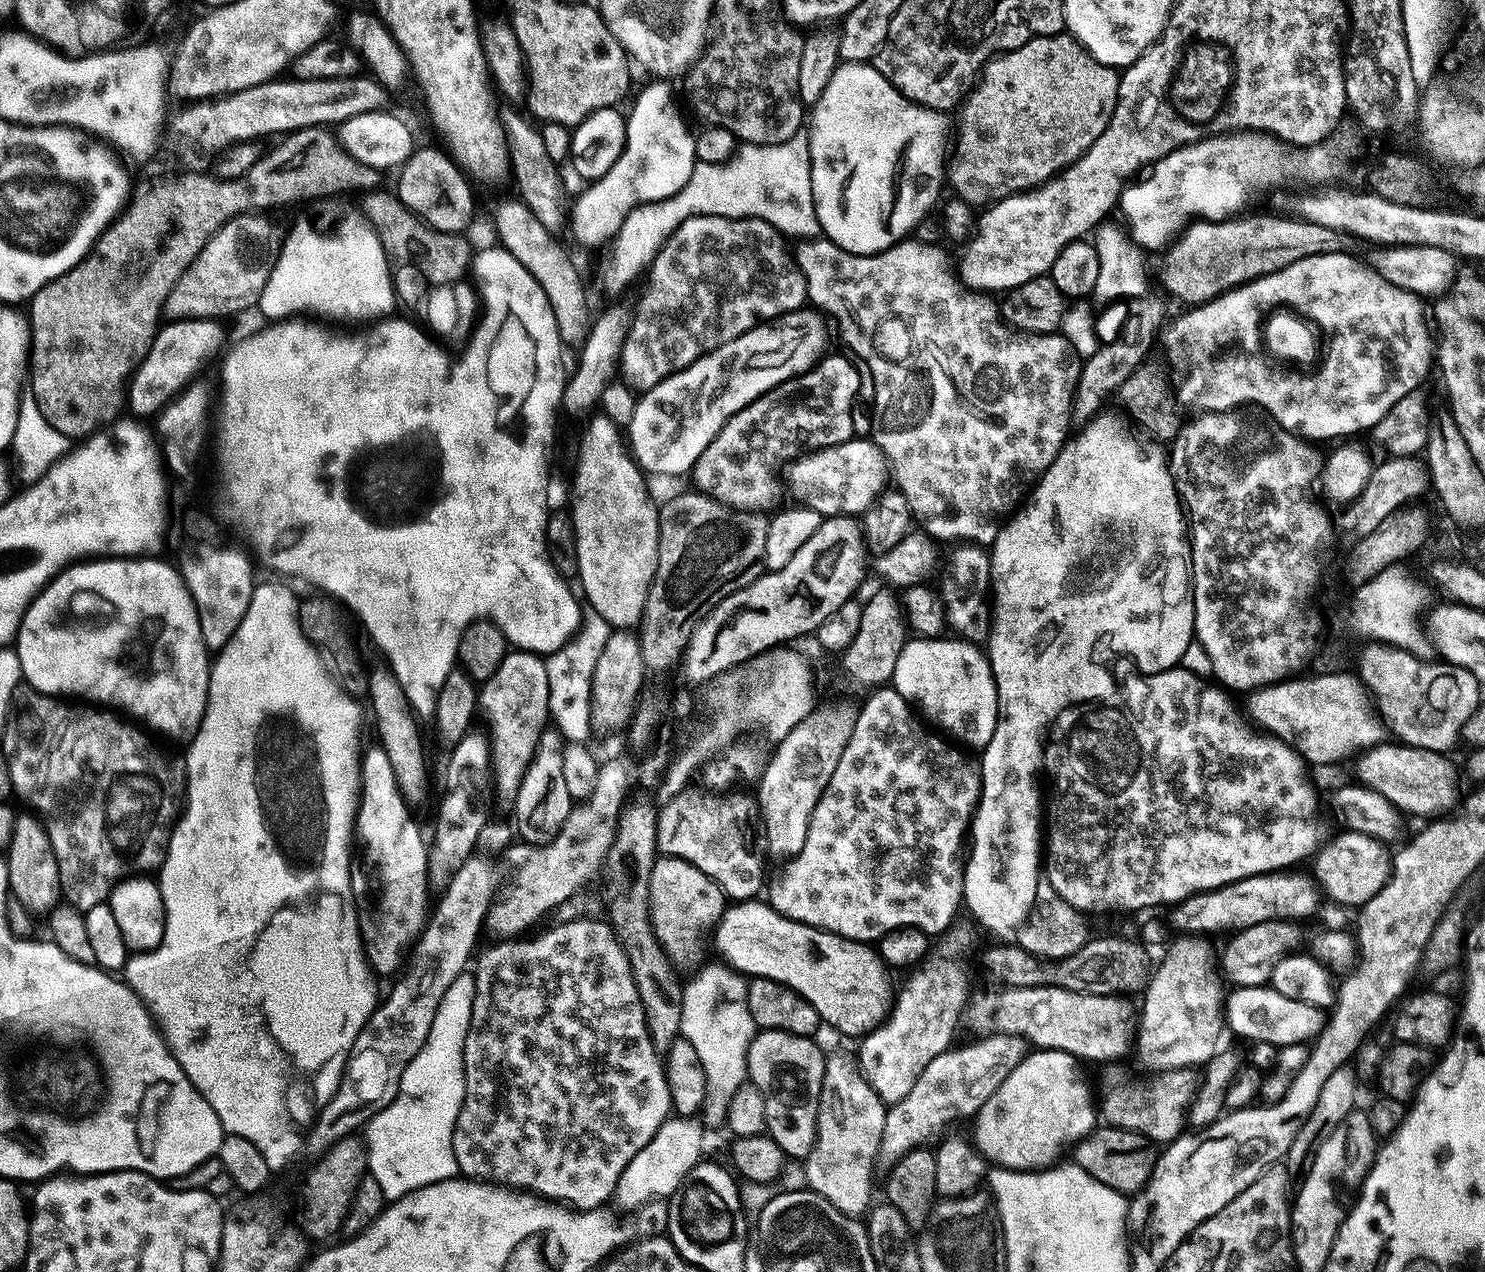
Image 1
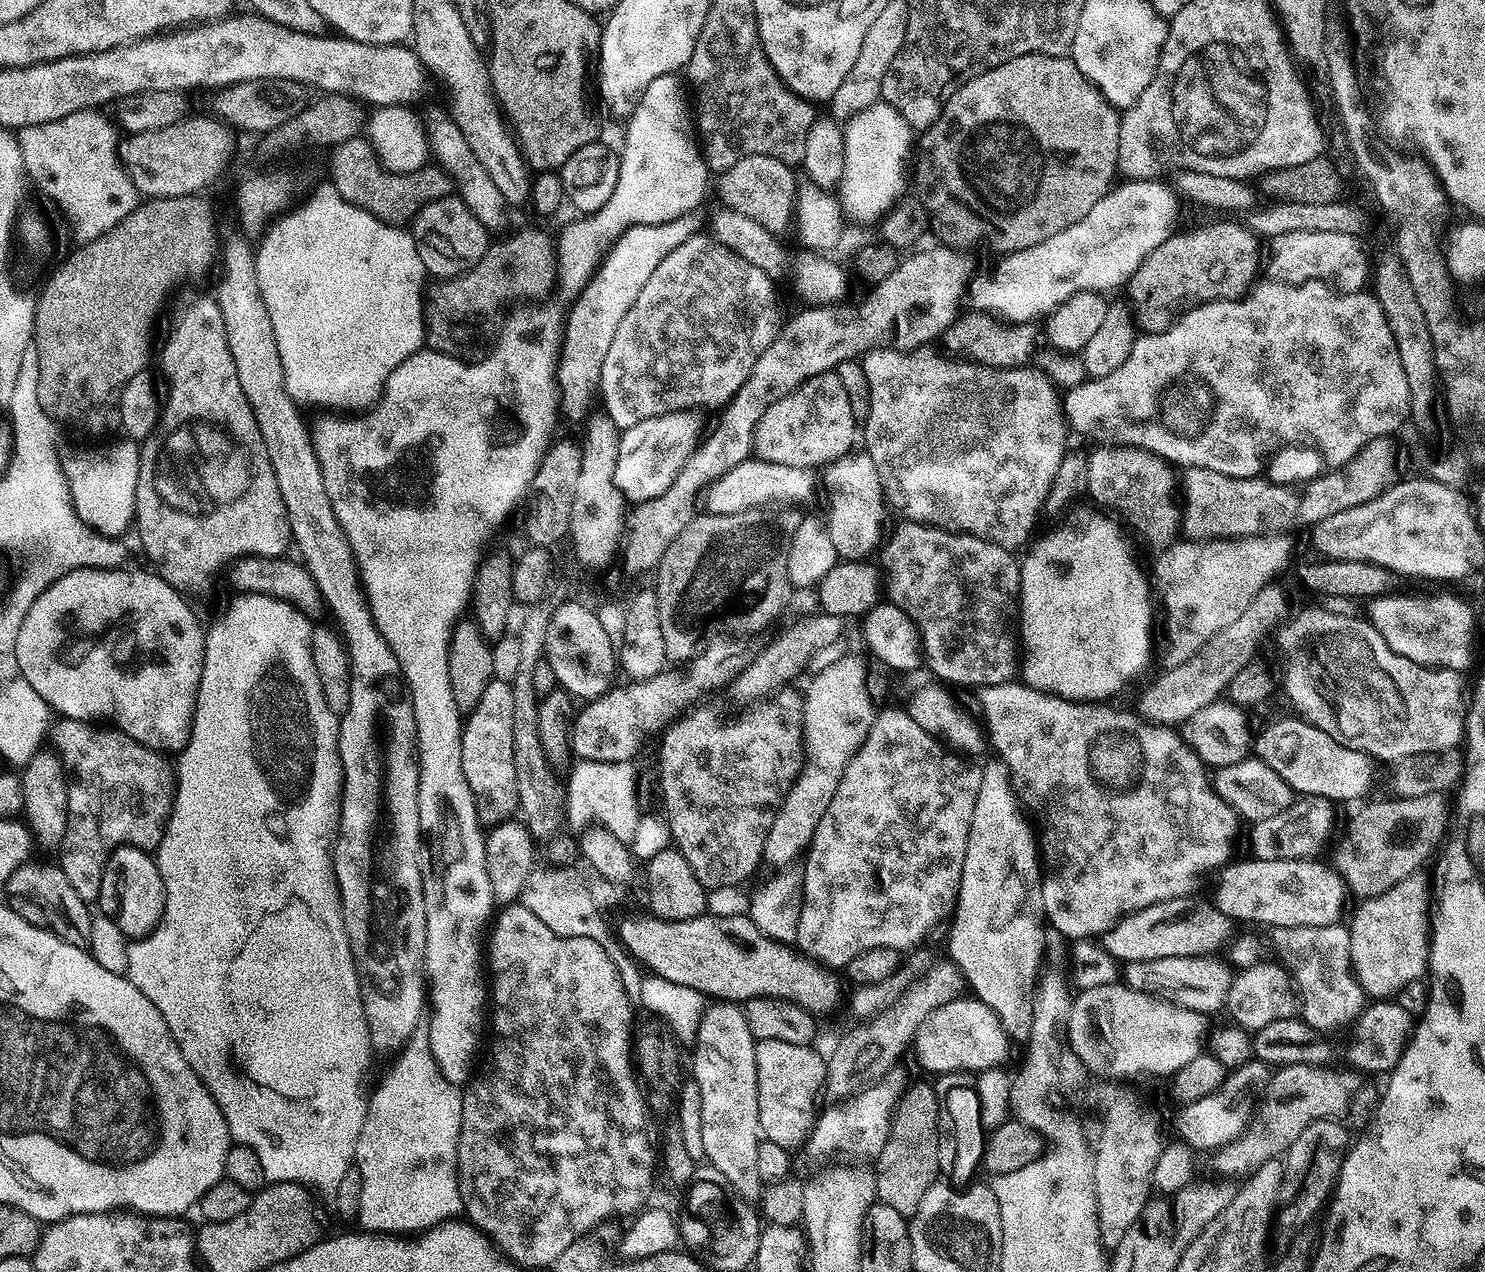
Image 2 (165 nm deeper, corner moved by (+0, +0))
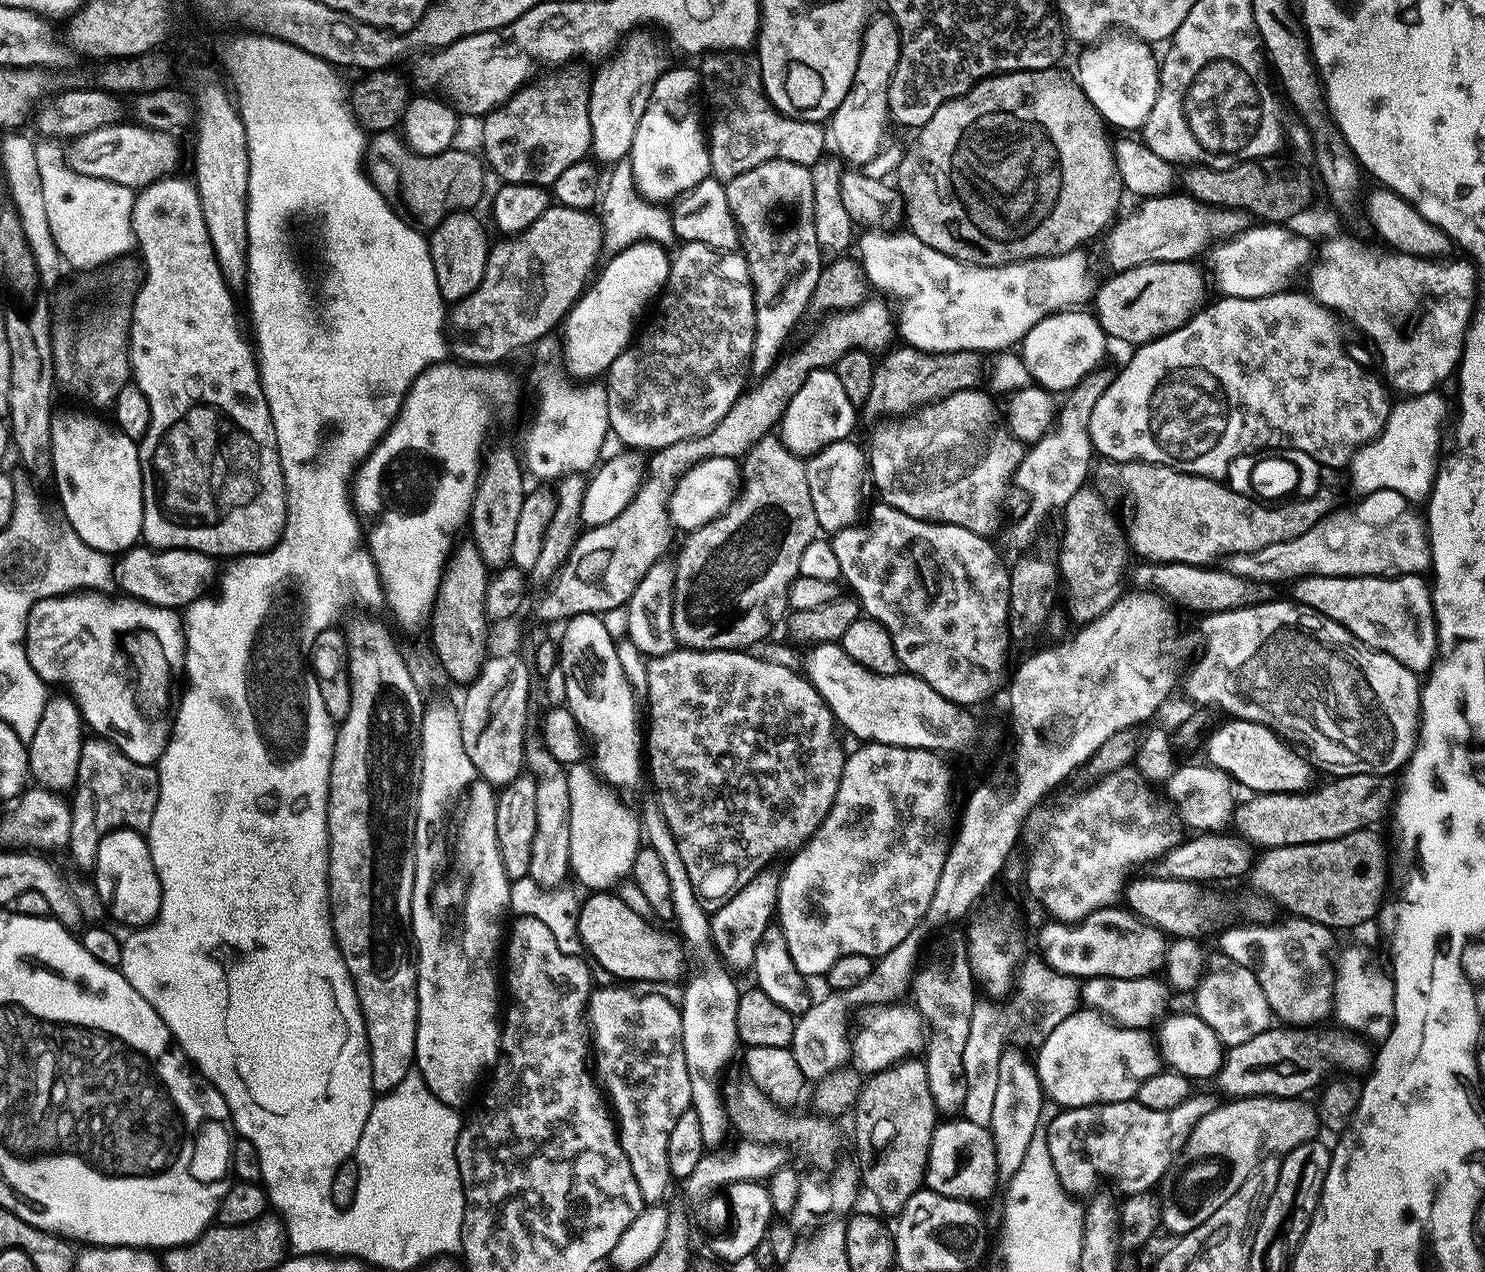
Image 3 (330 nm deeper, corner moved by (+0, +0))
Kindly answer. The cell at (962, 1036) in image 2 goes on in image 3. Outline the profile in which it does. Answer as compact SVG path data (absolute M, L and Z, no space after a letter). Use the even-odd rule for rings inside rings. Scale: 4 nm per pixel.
M908 1002L895 1004L869 1004L861 1007L854 1016L854 1031L850 1036L850 1064L860 1074L871 1074L899 1063L905 1058L913 1057L925 1051L926 1025L922 1013Z

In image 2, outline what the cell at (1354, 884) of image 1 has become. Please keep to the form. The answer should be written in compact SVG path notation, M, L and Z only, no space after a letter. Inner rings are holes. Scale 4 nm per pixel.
M1255 858L1237 859L1219 869L1220 881L1216 884L1214 903L1229 919L1249 920L1252 924L1269 924L1272 930L1278 928L1317 928L1341 923L1344 912L1346 885L1343 877L1331 863L1323 864L1320 858L1300 860L1262 861Z

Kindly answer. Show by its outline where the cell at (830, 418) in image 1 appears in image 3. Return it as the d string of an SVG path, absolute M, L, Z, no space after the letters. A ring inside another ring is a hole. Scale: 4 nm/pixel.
M819 368L808 374L806 382L790 398L784 415L778 424L778 434L784 445L801 458L808 458L825 445L847 440L853 435L858 422L857 405L850 402L838 374L832 368Z

